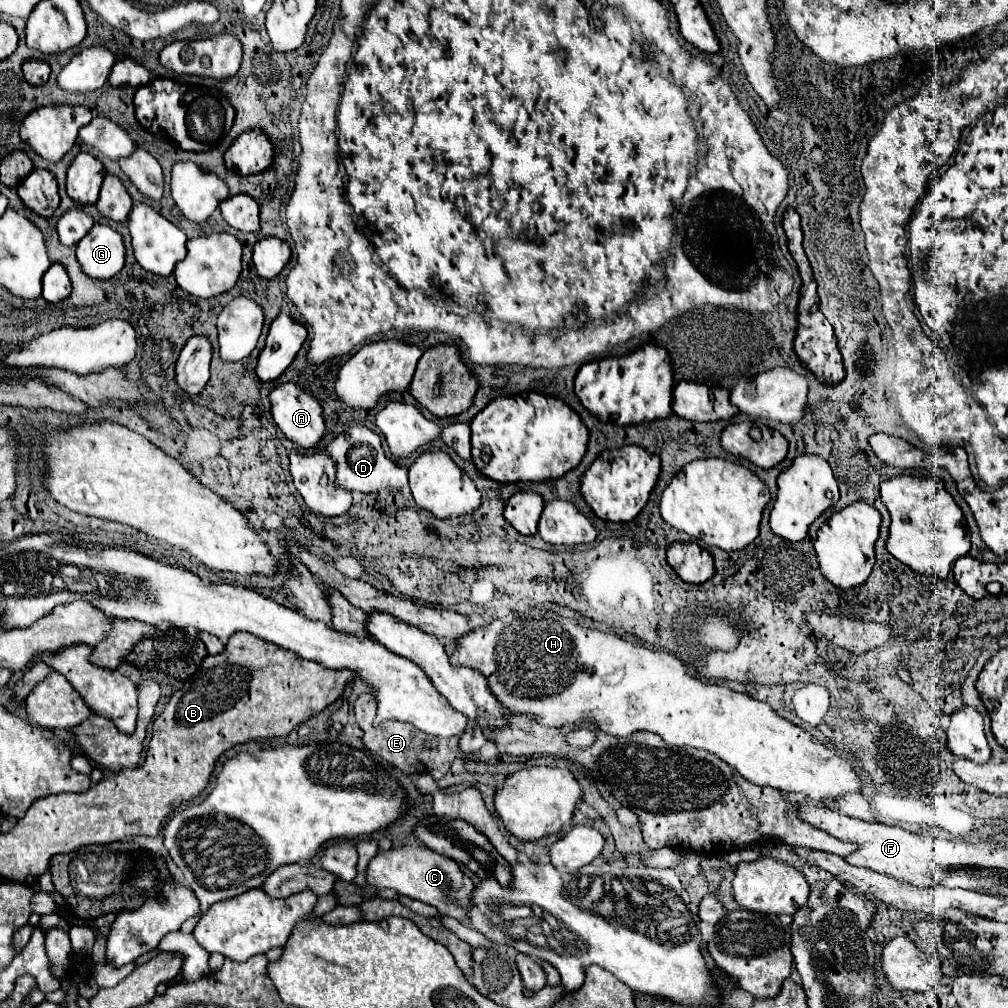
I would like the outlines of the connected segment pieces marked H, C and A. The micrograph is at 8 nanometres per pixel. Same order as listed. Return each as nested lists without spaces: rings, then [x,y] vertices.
[[[530,609],[526,613],[508,613],[498,617],[488,627],[474,629],[458,639],[458,647],[450,655],[450,661],[486,675],[492,693],[504,703],[504,707],[518,715],[534,715],[548,727],[564,727],[590,719],[602,731],[616,737],[650,731],[660,735],[672,747],[706,749],[718,755],[754,785],[802,793],[804,797],[822,803],[832,803],[840,795],[862,791],[862,779],[848,759],[828,749],[802,727],[780,717],[768,703],[746,693],[736,693],[730,687],[702,683],[684,669],[678,657],[670,653],[652,651],[648,647],[632,645],[618,635],[574,625],[552,611],[542,613],[540,609]]]
[[[392,847],[388,851],[378,851],[376,857],[366,867],[366,883],[372,887],[390,887],[400,895],[434,905],[442,915],[454,917],[458,921],[466,919],[470,895],[474,891],[474,881],[466,877],[458,863],[446,855],[440,855],[428,847]]]
[[[282,383],[270,393],[270,401],[272,401],[272,417],[274,417],[276,425],[298,447],[310,449],[322,439],[324,429],[326,429],[324,407],[322,407],[322,401],[314,393],[310,393],[306,387],[302,387],[298,383]]]

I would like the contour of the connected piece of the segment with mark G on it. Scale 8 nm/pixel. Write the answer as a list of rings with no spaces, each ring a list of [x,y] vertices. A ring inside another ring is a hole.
[[[94,223],[88,235],[78,243],[78,263],[84,273],[94,279],[110,279],[124,267],[124,241],[122,235],[110,225]]]

